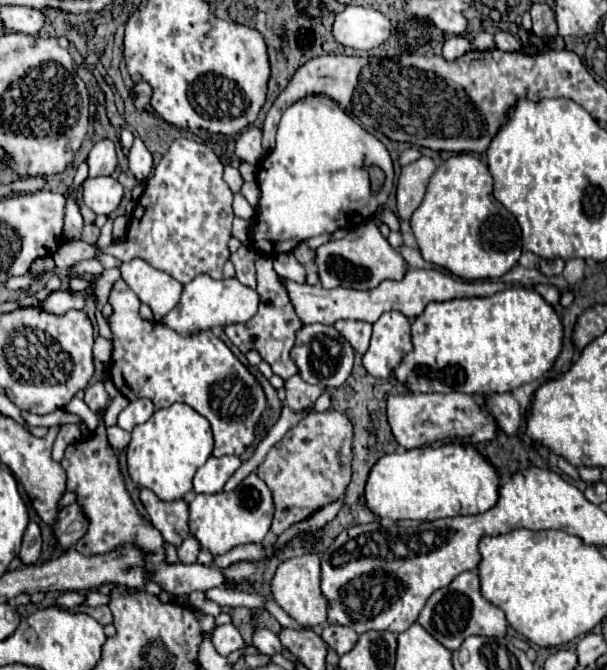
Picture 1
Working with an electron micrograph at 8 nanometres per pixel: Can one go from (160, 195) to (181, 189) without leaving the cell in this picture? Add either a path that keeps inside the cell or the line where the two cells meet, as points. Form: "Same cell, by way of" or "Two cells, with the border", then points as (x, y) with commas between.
Same cell, by way of (171, 199)

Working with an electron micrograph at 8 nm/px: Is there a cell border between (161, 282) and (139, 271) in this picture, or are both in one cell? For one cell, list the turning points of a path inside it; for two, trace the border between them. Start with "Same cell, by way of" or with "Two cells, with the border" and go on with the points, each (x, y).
Same cell, by way of (150, 282)

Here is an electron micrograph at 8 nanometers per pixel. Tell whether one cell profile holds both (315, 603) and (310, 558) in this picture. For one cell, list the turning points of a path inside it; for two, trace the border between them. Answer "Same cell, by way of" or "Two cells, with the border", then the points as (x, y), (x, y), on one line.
Same cell, by way of (315, 593)

